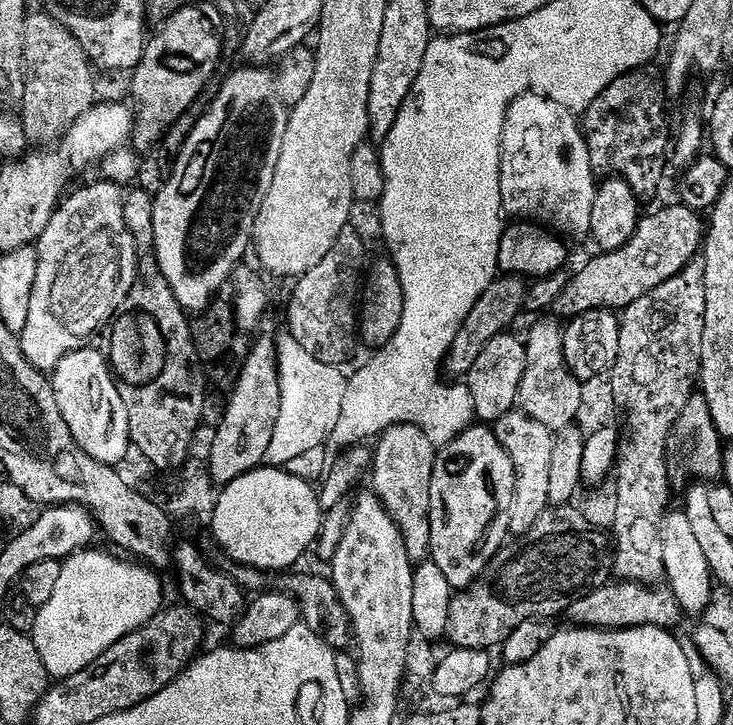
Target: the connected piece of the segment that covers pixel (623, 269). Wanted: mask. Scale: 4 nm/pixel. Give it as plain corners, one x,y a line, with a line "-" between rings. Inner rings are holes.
682,202
675,203
669,208
660,208
649,216
648,213
641,215
640,224
634,230
634,238
630,238
630,242
613,252
600,252
593,260
586,261
581,266
580,273
569,279
566,290
558,294
554,305
555,315
560,318
573,318
588,311
629,308
631,304
638,302
638,298
642,298
642,294
662,286
662,282
674,278
674,274
678,274
690,261
697,259
701,255
706,235
705,221
701,213
695,212
693,208
686,207

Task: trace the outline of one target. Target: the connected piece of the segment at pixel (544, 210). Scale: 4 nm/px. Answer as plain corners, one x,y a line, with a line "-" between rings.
535,92
519,96
508,107
500,147
500,193
505,213
547,226
565,237
587,237
597,187
598,176
590,162
581,121
548,96

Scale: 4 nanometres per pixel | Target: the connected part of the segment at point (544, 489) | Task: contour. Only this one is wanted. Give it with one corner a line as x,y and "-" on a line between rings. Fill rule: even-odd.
522,410
507,412
501,420
495,421
494,431
506,454
510,454
510,462
514,462
514,502
510,506
508,530
513,537
519,538
526,535
550,507
550,461
554,450
554,432

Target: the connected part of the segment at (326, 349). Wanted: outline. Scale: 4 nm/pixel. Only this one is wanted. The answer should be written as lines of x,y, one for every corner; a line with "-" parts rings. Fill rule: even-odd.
349,226
338,234
338,242
305,276
295,281
296,289
288,300
287,335
294,338
318,362
337,366
358,344
358,297
362,292
362,273
364,264
364,240
-
361,271
361,272
360,272

